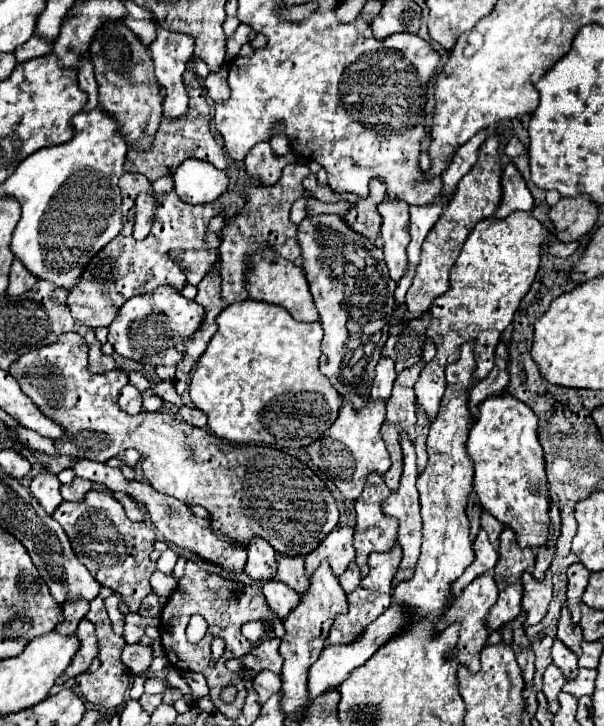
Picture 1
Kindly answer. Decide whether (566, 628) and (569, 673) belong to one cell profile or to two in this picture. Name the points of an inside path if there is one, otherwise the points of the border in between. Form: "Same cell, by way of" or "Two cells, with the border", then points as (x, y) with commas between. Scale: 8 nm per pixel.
Two cells, with the border (557, 638), (578, 656)

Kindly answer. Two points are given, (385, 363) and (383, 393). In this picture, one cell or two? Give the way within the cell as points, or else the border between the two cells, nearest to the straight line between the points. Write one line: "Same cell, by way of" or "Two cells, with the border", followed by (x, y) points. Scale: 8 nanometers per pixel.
Same cell, by way of (385, 378)

